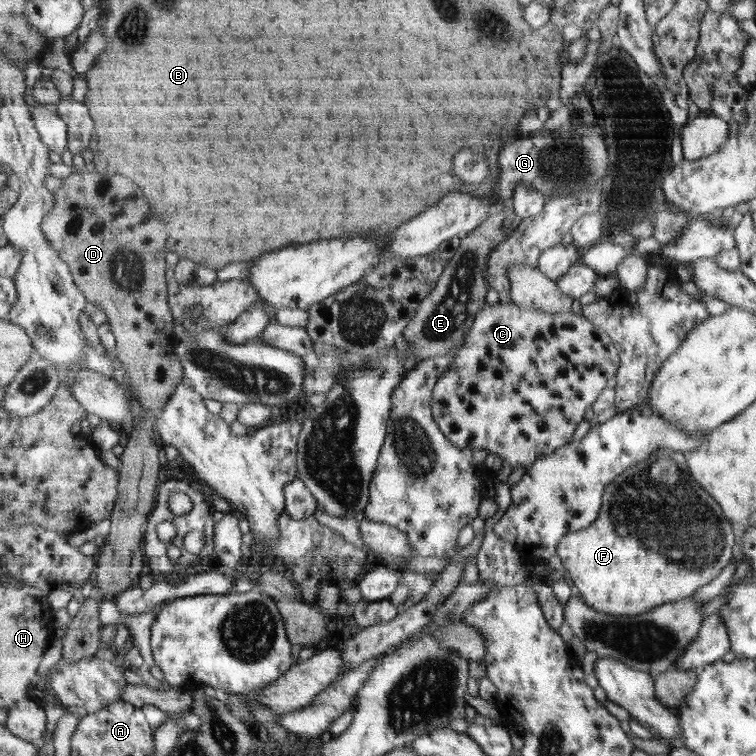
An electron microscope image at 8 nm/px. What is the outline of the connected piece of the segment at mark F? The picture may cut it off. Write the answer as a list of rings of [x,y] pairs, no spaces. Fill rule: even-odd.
[[[661,447],[608,485],[599,518],[586,529],[564,536],[557,548],[575,584],[574,591],[580,593],[589,606],[605,614],[639,616],[662,604],[689,597],[701,586],[713,582],[733,558],[735,534],[719,502],[693,480],[687,455]]]

